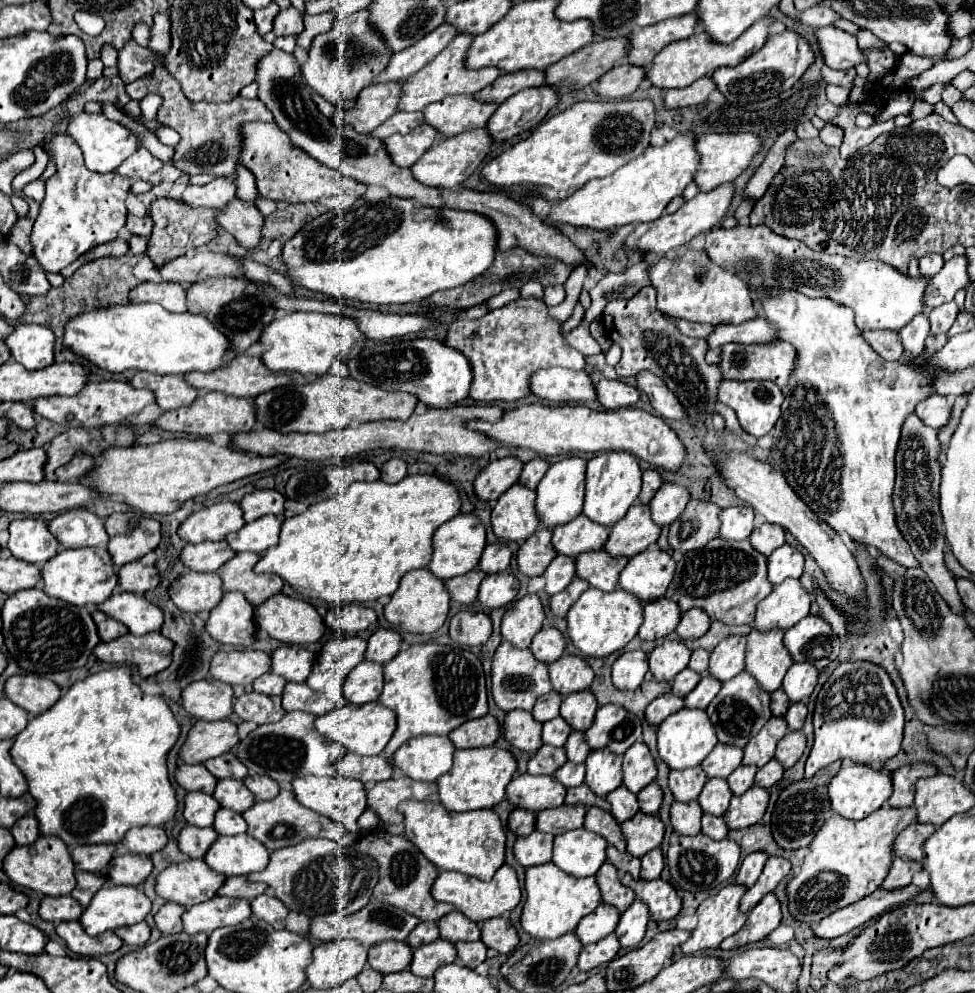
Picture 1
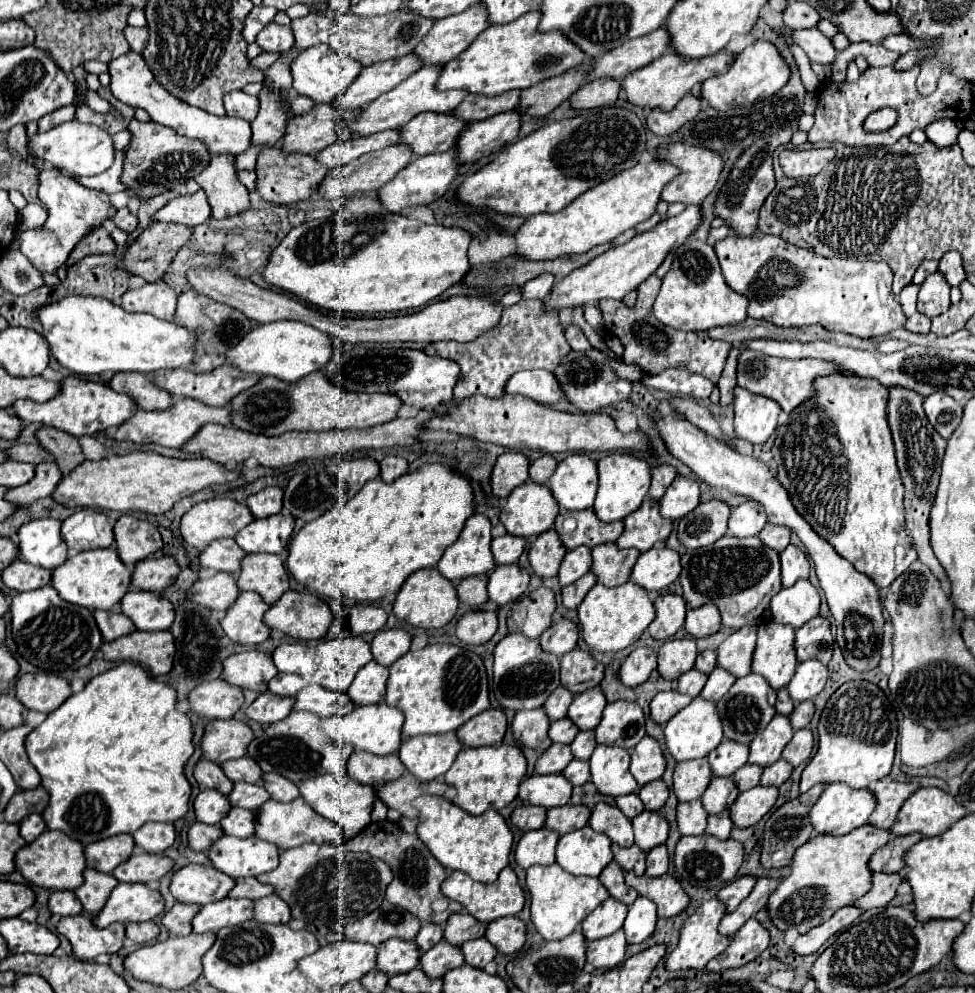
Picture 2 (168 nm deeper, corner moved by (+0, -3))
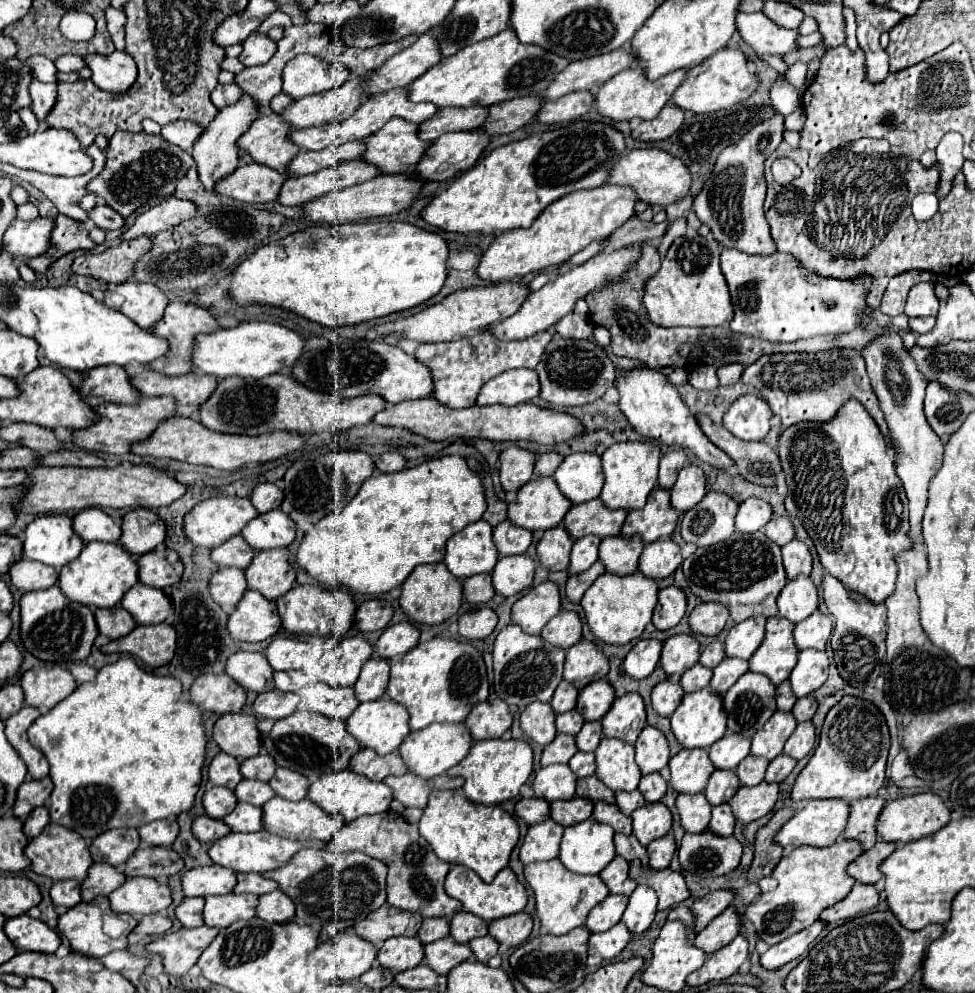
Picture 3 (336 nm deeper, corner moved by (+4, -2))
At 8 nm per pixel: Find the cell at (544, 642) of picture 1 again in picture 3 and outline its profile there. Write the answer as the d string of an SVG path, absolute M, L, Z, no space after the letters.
M559 612L555 618L551 618L549 624L545 624L541 638L545 638L547 642L567 650L571 648L575 642L581 640L581 618L577 612Z

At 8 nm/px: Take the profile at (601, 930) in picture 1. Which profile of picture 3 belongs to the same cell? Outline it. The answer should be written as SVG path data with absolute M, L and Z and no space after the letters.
M609 894L601 904L597 904L589 912L585 926L591 932L605 932L621 920L625 908L627 908L627 898L625 896L611 896Z

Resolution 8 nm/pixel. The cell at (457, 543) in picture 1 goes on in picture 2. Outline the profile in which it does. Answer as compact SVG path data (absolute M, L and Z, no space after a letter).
M471 515L459 539L445 549L437 569L443 577L457 583L463 577L487 573L495 563L489 551L491 543L491 523L485 515Z

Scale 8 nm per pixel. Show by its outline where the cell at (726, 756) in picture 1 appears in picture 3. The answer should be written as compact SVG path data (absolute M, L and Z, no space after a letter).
M727 734L709 748L709 758L715 768L733 770L749 754L749 750L751 740L741 738L741 734Z

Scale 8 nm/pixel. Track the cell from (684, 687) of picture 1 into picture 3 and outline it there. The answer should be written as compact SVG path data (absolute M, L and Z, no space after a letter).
M695 664L693 668L689 668L683 676L681 676L681 686L683 690L689 694L689 692L695 692L695 690L701 690L705 686L709 686L711 682L711 676L713 676L713 670L701 666L701 664Z

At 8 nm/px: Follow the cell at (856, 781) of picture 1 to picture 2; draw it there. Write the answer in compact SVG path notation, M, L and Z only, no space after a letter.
M845 783L825 787L809 817L817 833L845 835L867 823L875 807L875 795L869 789L853 789Z

